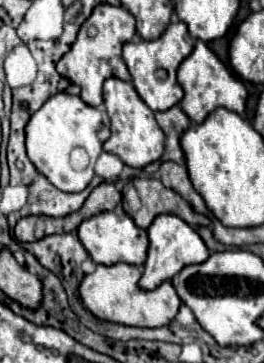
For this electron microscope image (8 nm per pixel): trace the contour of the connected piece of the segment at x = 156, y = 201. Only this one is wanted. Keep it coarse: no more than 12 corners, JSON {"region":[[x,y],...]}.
{"region":[[132,178],[140,210],[136,226],[148,228],[158,214],[176,214],[192,228],[210,218],[158,178]]}

